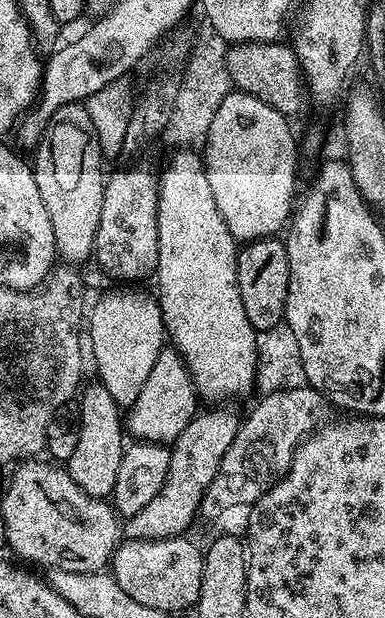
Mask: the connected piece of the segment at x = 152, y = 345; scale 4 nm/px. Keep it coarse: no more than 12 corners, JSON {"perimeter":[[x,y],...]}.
{"perimeter":[[103,293],[97,381],[136,404],[167,341],[157,297]]}

